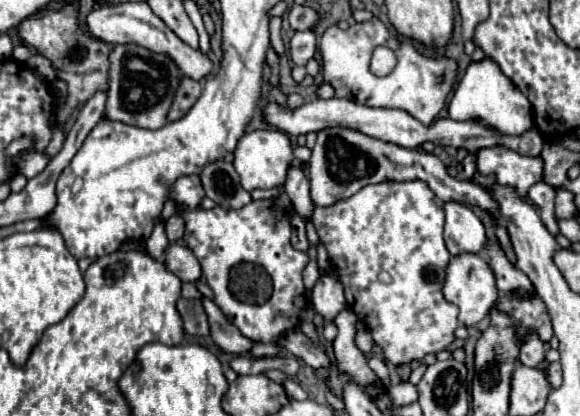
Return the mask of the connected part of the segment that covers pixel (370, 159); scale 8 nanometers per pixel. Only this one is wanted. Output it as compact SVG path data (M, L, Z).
M329 127L317 133L317 141L309 161L309 179L311 179L311 199L319 207L327 207L337 201L343 201L369 183L381 183L385 179L389 181L421 179L431 187L431 191L439 199L461 201L465 205L479 205L483 211L497 217L497 205L493 205L493 197L489 197L483 187L471 181L461 181L457 177L451 177L437 155L385 143L375 137L357 133L353 129Z

